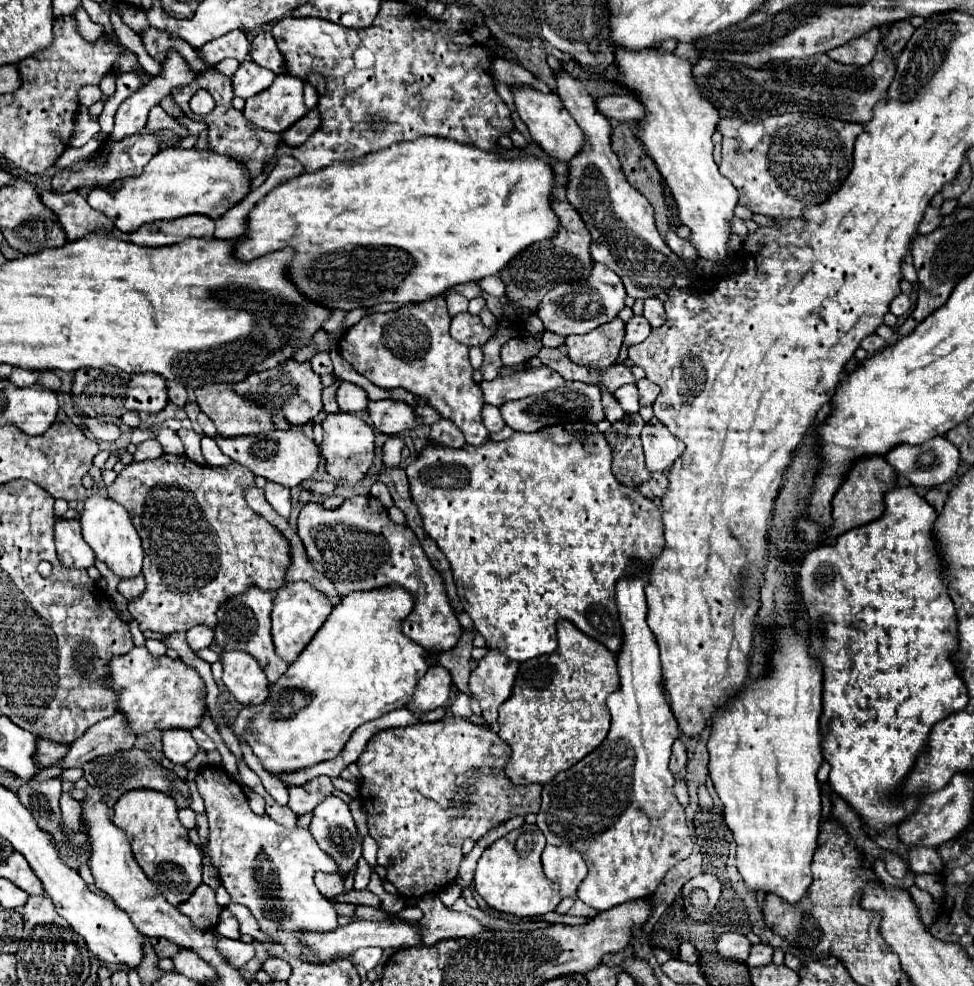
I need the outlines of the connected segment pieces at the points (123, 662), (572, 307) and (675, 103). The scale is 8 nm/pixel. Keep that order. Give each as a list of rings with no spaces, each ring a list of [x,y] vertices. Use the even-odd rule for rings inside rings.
[[[133,647],[129,653],[113,657],[109,661],[109,679],[107,685],[111,687],[111,691],[117,697],[117,711],[125,717],[125,725],[135,733],[147,733],[153,729],[159,731],[167,731],[167,729],[193,729],[199,725],[203,709],[205,709],[205,685],[201,675],[185,665],[181,659],[171,659],[167,655],[155,657],[147,651],[147,647]]]
[[[595,263],[591,277],[587,281],[563,283],[563,285],[555,285],[553,289],[549,289],[539,303],[537,315],[541,317],[545,329],[555,331],[559,335],[589,333],[597,329],[599,325],[613,321],[619,315],[619,311],[625,307],[625,297],[627,293],[617,273],[605,265]]]
[[[651,49],[651,53],[615,53],[615,63],[621,71],[621,77],[615,81],[631,85],[647,109],[637,137],[671,187],[679,207],[679,219],[691,229],[689,241],[697,247],[701,259],[725,259],[727,243],[733,233],[731,221],[737,207],[737,189],[719,173],[713,161],[711,135],[721,115],[709,101],[699,97],[699,89],[695,89],[695,81],[691,81],[691,63],[687,59]]]

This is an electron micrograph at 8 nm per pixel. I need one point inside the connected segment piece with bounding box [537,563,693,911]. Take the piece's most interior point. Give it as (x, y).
(616, 806)

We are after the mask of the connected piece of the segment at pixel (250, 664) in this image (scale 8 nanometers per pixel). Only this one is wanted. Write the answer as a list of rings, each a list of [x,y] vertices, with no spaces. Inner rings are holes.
[[[223,651],[219,653],[219,661],[223,663],[223,683],[227,691],[241,703],[241,705],[259,705],[267,699],[267,677],[251,653],[245,651]]]

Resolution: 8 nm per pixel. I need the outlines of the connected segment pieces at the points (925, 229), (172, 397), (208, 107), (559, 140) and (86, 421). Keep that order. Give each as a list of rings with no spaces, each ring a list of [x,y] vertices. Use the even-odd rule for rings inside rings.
[[[931,205],[927,207],[927,211],[925,211],[925,215],[923,215],[923,219],[921,219],[921,223],[919,223],[919,233],[931,233],[935,227],[939,227],[941,225],[941,213],[939,213],[939,209],[933,209]]]
[[[167,381],[167,389],[169,389],[169,401],[175,403],[177,407],[185,407],[187,389],[183,385],[179,385],[179,381]]]
[[[200,89],[191,98],[190,107],[195,114],[205,116],[215,108],[215,101],[208,91]]]
[[[513,85],[511,93],[515,99],[517,113],[523,119],[523,123],[529,127],[533,141],[537,141],[549,155],[561,161],[569,161],[581,149],[583,133],[555,93],[541,93],[529,85]]]
[[[77,413],[77,417],[83,421],[83,425],[87,427],[87,431],[95,437],[95,439],[103,439],[103,441],[115,441],[119,437],[119,425],[111,425],[111,423],[101,423],[99,419],[91,419],[91,417],[83,417],[83,413]]]

